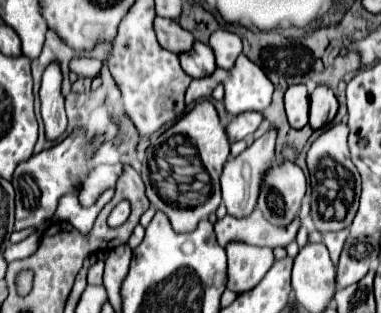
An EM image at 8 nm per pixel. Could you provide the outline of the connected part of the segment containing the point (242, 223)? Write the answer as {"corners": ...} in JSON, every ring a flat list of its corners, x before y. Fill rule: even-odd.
{"corners":[[255,208,245,218,235,218,225,214,215,222,215,234,221,246,225,246,231,240,243,240,247,244,269,246,269,248,287,246,289,242,295,240,297,230,299,230,299,218,295,218,287,226,275,226,265,220,259,208]]}

